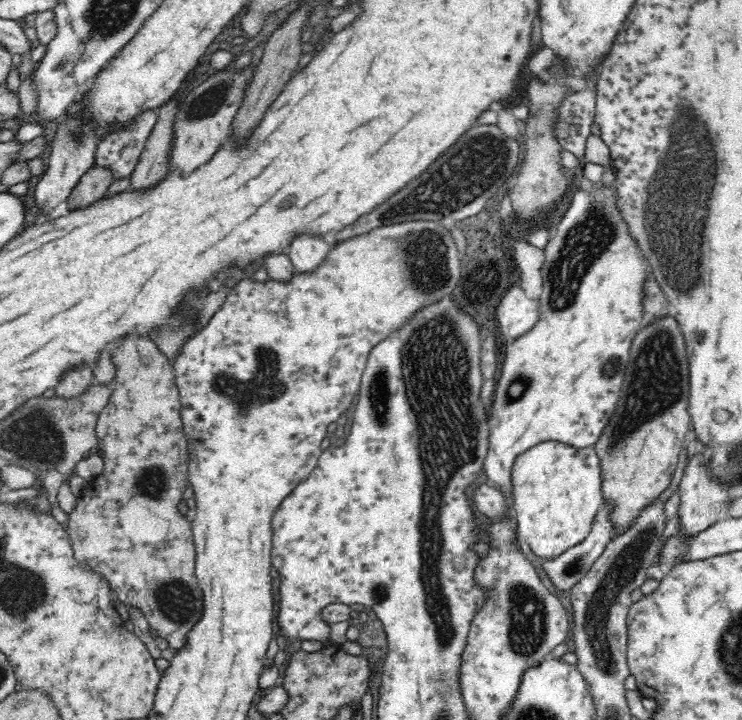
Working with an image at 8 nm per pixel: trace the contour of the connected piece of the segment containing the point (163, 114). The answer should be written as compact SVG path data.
M170 99L159 109L159 119L148 137L142 156L131 174L130 191L146 192L150 186L156 186L168 176L168 148L172 144L172 126L178 100Z

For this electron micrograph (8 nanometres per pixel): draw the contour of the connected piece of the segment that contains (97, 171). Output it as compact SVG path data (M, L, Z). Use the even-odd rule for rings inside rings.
M92 166L81 176L77 186L72 190L66 202L67 208L70 211L88 208L105 196L112 182L112 171L104 167Z

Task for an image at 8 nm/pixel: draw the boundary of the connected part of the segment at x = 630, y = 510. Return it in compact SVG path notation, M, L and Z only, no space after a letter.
M668 315L640 328L632 342L630 362L626 368L626 378L621 386L620 396L612 418L600 438L593 445L600 461L600 479L603 505L608 507L608 521L612 527L613 540L624 533L639 519L639 514L658 500L658 496L668 488L680 452L685 448L686 432L690 428L688 415L689 368L686 345L678 321Z

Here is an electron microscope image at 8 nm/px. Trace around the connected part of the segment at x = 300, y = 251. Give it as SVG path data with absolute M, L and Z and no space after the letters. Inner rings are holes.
M302 234L300 238L294 238L288 246L292 264L298 272L310 272L314 270L322 260L330 246L324 238L308 238L308 234Z

